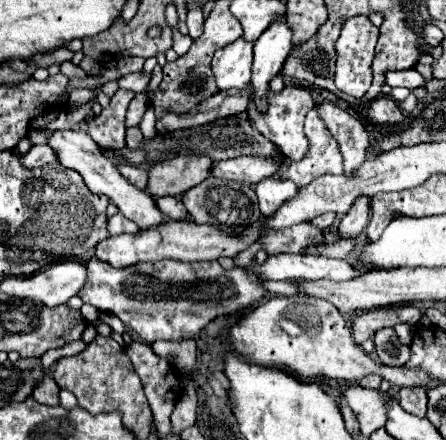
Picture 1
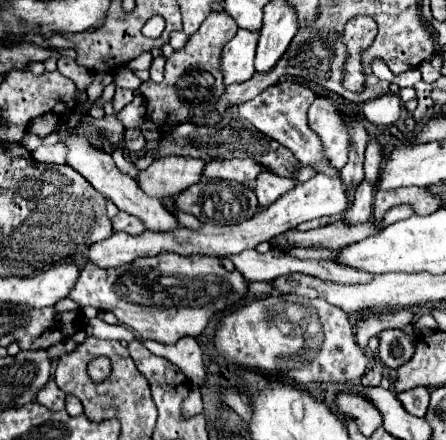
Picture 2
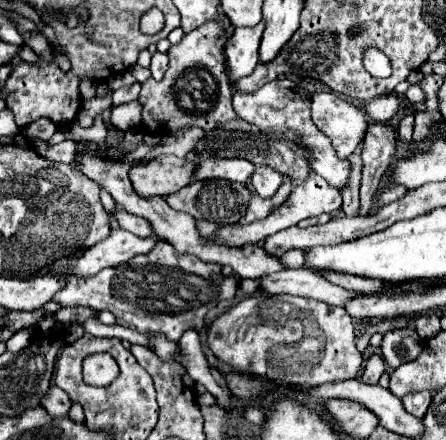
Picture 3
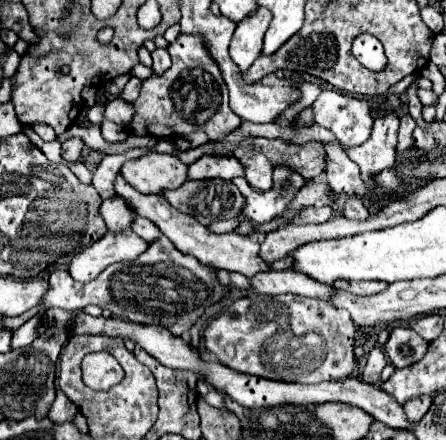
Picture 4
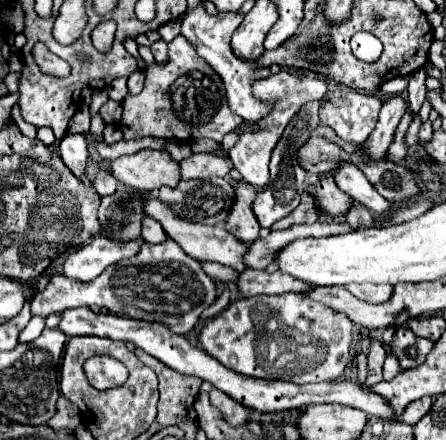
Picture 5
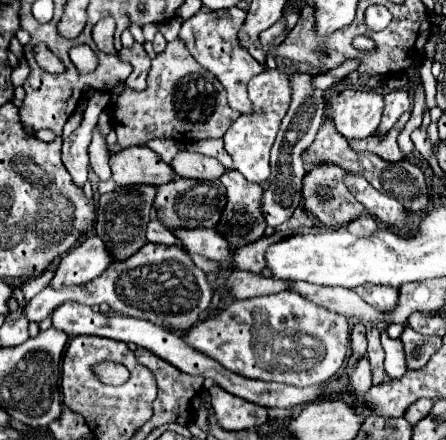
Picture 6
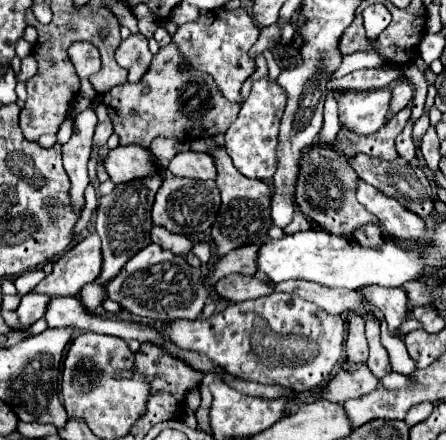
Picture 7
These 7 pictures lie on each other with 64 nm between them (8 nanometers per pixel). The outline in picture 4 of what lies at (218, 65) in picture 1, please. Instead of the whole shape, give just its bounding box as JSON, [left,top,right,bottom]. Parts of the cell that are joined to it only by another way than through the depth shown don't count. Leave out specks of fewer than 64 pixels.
[230,8,272,72]

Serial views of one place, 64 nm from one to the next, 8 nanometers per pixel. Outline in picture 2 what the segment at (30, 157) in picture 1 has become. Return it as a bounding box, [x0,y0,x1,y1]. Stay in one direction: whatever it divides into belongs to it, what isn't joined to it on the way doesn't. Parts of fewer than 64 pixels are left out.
[30,144,66,164]

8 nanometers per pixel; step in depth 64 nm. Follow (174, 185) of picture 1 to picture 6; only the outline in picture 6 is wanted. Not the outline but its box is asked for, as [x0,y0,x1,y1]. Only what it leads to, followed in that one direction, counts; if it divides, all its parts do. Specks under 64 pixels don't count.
[110,146,174,186]

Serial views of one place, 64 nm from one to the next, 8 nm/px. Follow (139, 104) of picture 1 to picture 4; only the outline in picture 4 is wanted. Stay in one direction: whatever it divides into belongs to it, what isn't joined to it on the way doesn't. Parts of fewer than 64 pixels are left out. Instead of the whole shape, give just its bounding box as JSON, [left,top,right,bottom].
[104,100,134,128]

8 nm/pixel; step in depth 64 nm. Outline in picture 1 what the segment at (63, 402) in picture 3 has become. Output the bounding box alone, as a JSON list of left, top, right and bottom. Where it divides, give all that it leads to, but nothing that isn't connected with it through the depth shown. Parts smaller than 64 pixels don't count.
[32,374,60,406]

